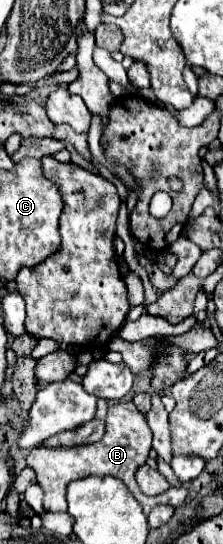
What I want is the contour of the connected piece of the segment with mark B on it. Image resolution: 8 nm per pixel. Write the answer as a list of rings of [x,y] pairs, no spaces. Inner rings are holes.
[[[122,400],[118,404],[112,404],[108,408],[108,416],[106,416],[106,432],[104,438],[100,442],[94,444],[80,444],[80,446],[72,446],[72,448],[46,448],[46,446],[36,446],[26,462],[28,466],[34,468],[36,476],[38,476],[38,484],[44,490],[44,508],[48,512],[66,512],[68,504],[66,504],[66,488],[72,480],[84,478],[84,476],[114,476],[120,478],[128,490],[134,494],[134,498],[146,508],[154,508],[156,504],[170,504],[176,508],[183,504],[188,495],[185,487],[170,487],[166,492],[158,496],[144,496],[134,480],[134,472],[138,466],[146,464],[148,460],[148,450],[152,448],[152,432],[150,426],[146,422],[146,416],[142,412],[138,412],[138,408],[134,408],[132,400]]]

